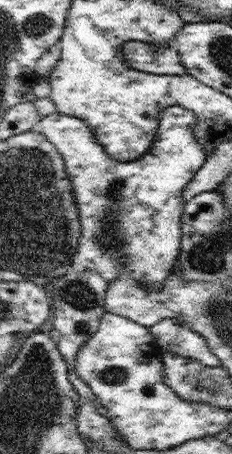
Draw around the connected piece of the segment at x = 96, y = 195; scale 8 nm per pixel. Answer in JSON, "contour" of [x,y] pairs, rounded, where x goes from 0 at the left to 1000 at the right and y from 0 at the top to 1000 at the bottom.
{"contour":[[[724,233],[690,251],[655,322],[578,357],[491,357],[457,344],[362,264],[224,247],[181,256],[164,291],[259,335],[336,458],[345,524],[310,599],[422,599],[474,630],[509,599],[569,599],[578,617],[647,639],[690,639],[776,559],[784,423],[888,357],[888,335],[836,304],[845,256],[784,233]]]}

